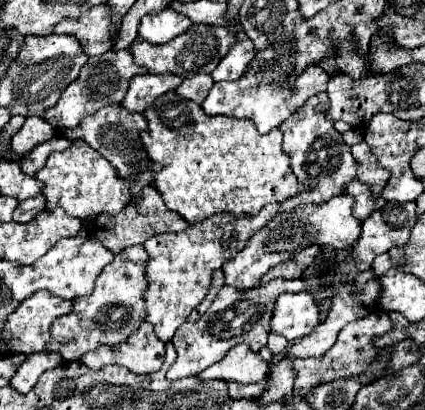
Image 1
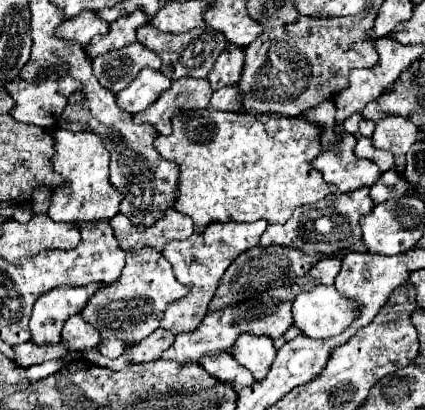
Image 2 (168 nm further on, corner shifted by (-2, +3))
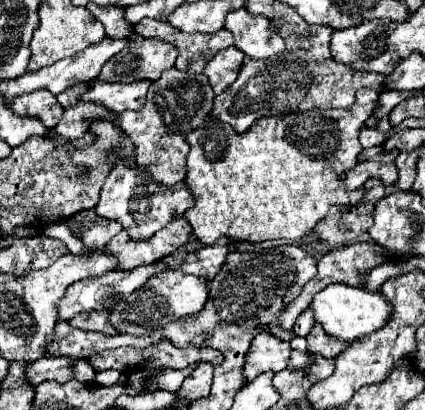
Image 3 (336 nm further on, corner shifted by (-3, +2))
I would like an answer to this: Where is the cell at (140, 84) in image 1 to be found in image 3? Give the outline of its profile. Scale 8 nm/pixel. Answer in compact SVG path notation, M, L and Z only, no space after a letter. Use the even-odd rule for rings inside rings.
M96 79L90 83L88 91L80 95L82 101L92 101L102 107L106 107L112 113L122 113L122 111L138 111L146 103L146 93L152 83L138 81L138 83L106 83L102 79Z

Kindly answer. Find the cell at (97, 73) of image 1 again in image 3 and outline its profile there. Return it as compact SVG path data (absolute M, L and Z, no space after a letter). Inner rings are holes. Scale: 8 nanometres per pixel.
M138 33L130 35L128 39L130 39L130 43L118 55L108 59L108 63L104 63L102 73L100 73L102 81L108 81L108 83L134 83L134 81L142 81L142 79L156 81L162 75L162 71L174 67L174 61L178 55L178 49L174 43L160 41L160 39L146 39Z

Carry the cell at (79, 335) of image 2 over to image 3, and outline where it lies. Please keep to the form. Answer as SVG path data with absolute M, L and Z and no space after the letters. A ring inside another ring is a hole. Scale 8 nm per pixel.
M90 311L90 313L80 313L78 317L70 319L72 327L78 329L90 329L90 331L102 331L106 335L114 335L116 327L108 321L108 311Z

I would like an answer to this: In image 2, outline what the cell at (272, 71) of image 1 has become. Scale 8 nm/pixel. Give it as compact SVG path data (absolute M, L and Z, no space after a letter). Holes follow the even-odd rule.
M229 84L229 86L215 90L211 96L211 106L217 110L247 114L247 110L243 108L243 96L241 96L237 84Z

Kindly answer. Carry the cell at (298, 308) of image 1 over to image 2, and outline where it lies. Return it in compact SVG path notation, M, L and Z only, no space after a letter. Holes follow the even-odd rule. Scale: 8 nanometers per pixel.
M315 286L309 292L297 294L297 298L293 300L291 306L291 314L293 314L293 326L297 326L303 336L315 338L315 340L325 340L331 336L341 334L357 316L357 304L349 302L349 298L337 294L335 286Z

